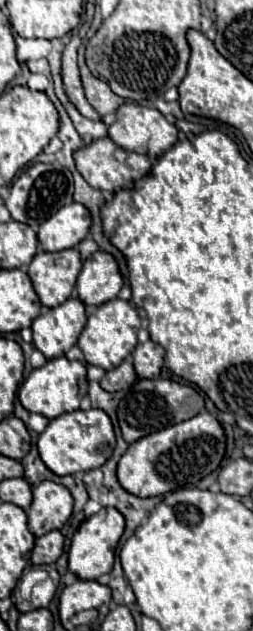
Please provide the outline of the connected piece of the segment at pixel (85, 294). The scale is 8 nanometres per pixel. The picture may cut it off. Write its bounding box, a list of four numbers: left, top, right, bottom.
[76,251,124,305]

